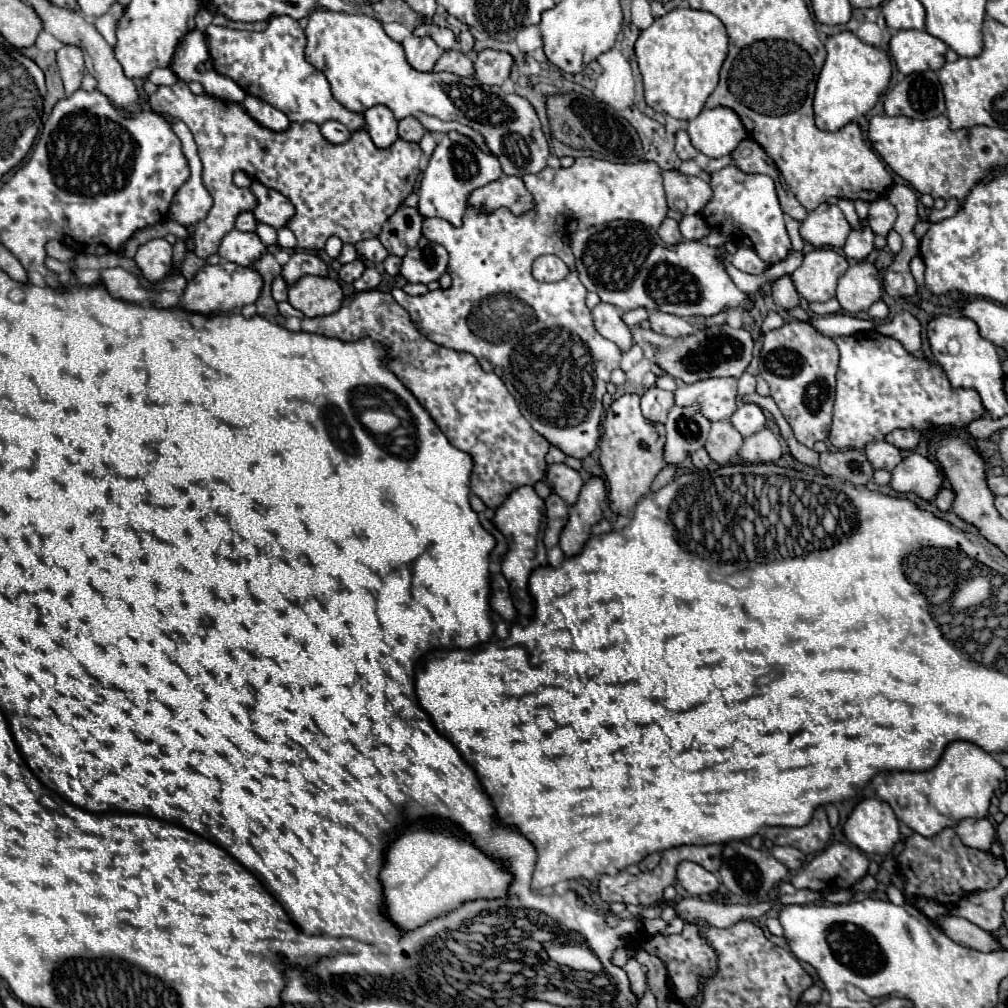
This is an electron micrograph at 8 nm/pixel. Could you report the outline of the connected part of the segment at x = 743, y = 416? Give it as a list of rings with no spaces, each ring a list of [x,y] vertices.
[[[742,404],[738,410],[732,414],[730,422],[742,436],[752,436],[760,432],[766,424],[766,416],[758,404]]]

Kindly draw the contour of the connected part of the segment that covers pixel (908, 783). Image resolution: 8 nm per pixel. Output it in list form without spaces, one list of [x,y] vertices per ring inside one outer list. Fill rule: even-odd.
[[[952,742],[946,748],[940,762],[932,770],[928,770],[928,772],[880,772],[878,776],[874,776],[872,786],[878,794],[878,798],[894,810],[896,818],[902,824],[906,824],[908,828],[912,828],[914,832],[918,832],[926,838],[932,838],[938,832],[942,832],[944,828],[956,826],[964,818],[986,818],[988,808],[990,808],[990,798],[1002,786],[1004,776],[1006,776],[1006,770],[982,748],[978,748],[970,742]]]

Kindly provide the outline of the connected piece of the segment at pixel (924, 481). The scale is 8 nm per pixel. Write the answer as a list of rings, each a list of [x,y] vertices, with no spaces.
[[[910,452],[890,472],[890,488],[908,494],[914,492],[924,500],[932,500],[942,486],[942,474],[934,462]]]

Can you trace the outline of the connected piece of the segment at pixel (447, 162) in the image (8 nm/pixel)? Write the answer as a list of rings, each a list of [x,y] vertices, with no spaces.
[[[448,132],[442,136],[440,144],[434,148],[432,158],[428,162],[428,168],[424,170],[420,190],[418,190],[418,212],[424,218],[444,218],[452,226],[462,226],[462,216],[468,206],[468,196],[472,190],[486,186],[502,176],[502,168],[498,158],[494,158],[490,152],[482,152],[470,138]]]

